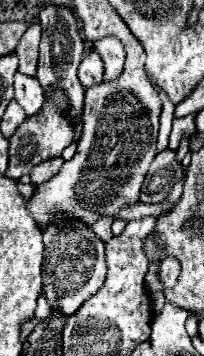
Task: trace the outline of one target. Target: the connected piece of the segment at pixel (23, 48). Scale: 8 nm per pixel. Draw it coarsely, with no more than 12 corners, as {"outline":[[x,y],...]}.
{"outline":[[30,24],[16,54],[18,70],[34,76],[40,24]]}

